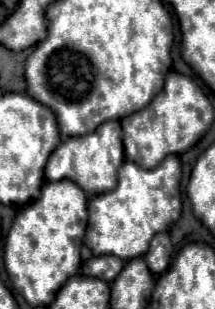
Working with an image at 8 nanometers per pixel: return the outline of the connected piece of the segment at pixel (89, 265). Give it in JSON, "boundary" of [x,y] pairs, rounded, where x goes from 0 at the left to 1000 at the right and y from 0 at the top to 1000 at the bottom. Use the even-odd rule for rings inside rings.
{"boundary":[[[460,825],[460,832],[405,838],[386,851],[377,877],[386,877],[386,890],[423,890],[423,896],[516,916],[516,903],[535,903],[535,890],[553,890],[563,864],[572,864],[572,845],[535,838],[535,825]]]}

